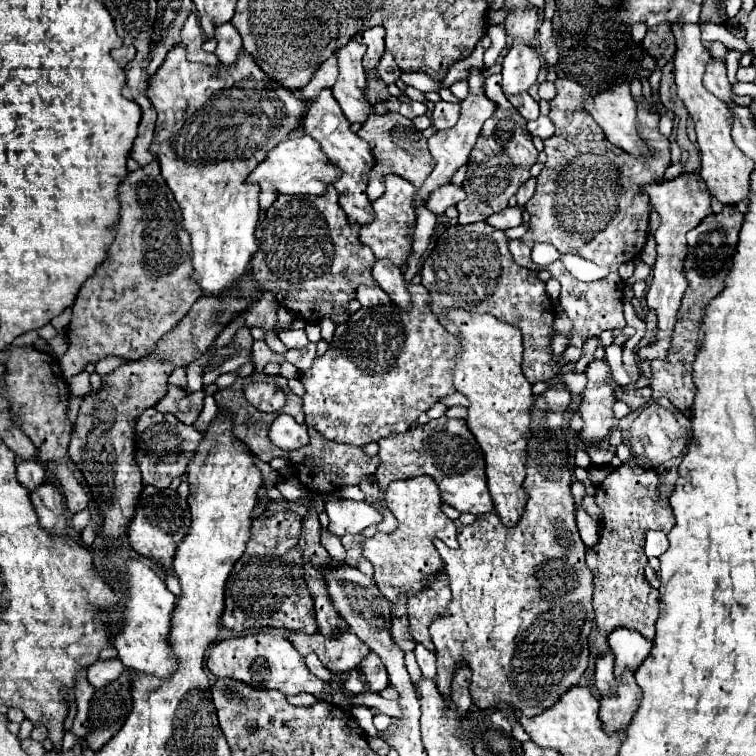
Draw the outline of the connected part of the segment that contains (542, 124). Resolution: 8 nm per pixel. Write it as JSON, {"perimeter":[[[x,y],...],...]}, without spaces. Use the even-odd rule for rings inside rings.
{"perimeter":[[[539,116],[537,120],[527,122],[527,130],[529,130],[533,136],[539,136],[541,140],[547,140],[547,138],[553,136],[555,126],[553,126],[553,122],[549,120],[549,116]]]}

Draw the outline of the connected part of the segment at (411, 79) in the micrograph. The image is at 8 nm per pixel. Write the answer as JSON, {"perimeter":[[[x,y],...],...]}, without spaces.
{"perimeter":[[[403,72],[401,74],[401,80],[407,84],[407,86],[413,86],[421,92],[429,92],[429,90],[441,90],[443,88],[443,82],[431,78],[429,74],[425,72]]]}

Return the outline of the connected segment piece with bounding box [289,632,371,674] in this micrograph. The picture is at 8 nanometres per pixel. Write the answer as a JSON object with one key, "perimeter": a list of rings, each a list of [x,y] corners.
{"perimeter":[[[293,632],[289,636],[289,642],[297,646],[301,656],[315,652],[323,666],[329,668],[335,674],[343,674],[349,670],[359,668],[361,660],[371,652],[365,642],[361,642],[355,634],[345,632],[343,636],[327,638],[323,634],[305,634],[305,632]]]}

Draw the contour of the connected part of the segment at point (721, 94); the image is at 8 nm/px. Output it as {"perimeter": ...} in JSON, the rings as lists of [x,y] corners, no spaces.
{"perimeter":[[[711,58],[711,62],[707,64],[707,74],[703,78],[703,84],[707,86],[709,92],[713,92],[719,100],[723,100],[727,106],[737,106],[733,100],[733,88],[731,82],[727,80],[727,70],[725,70],[725,62]]]}

